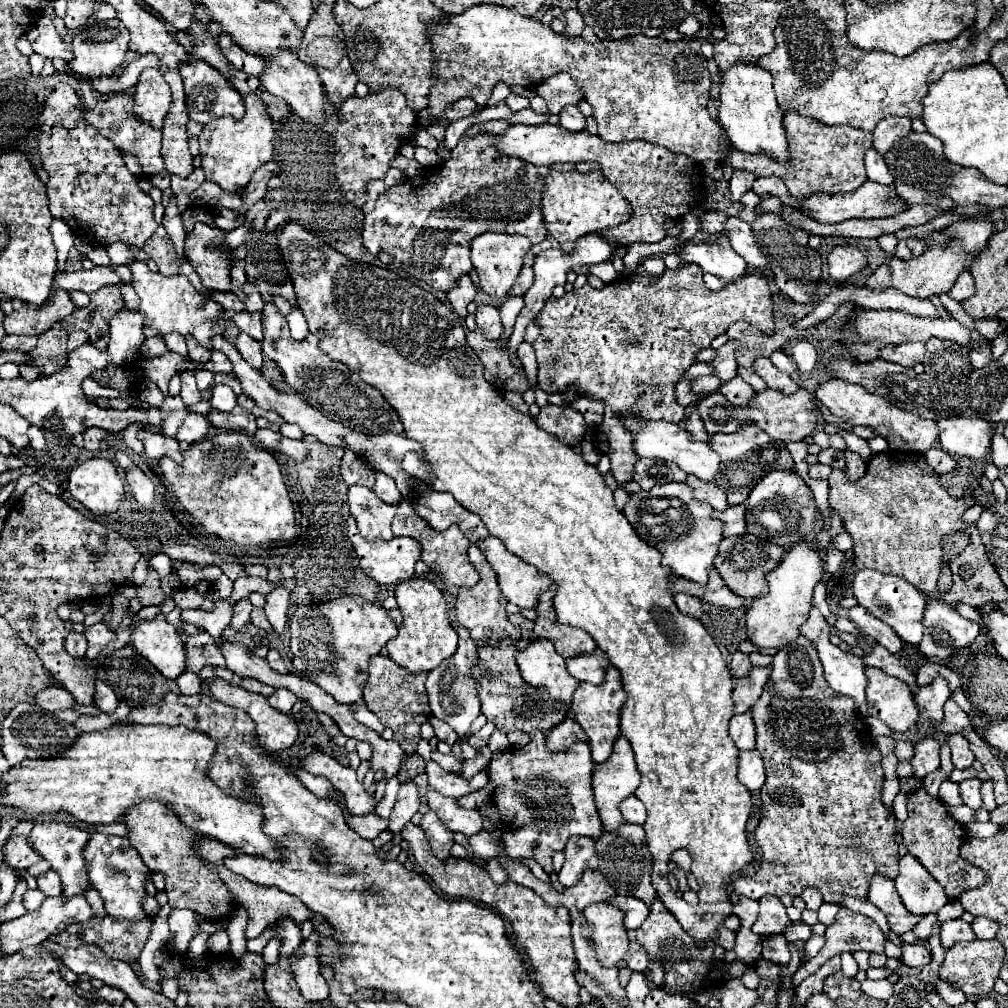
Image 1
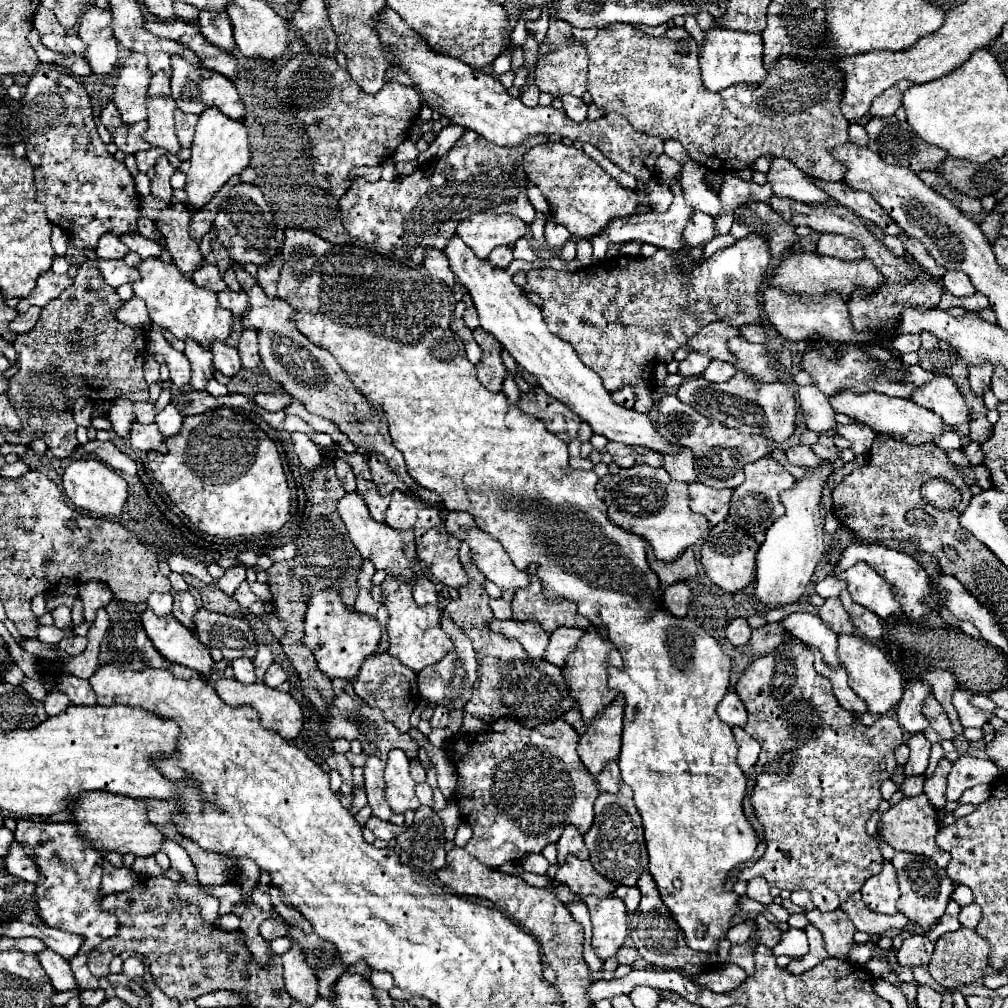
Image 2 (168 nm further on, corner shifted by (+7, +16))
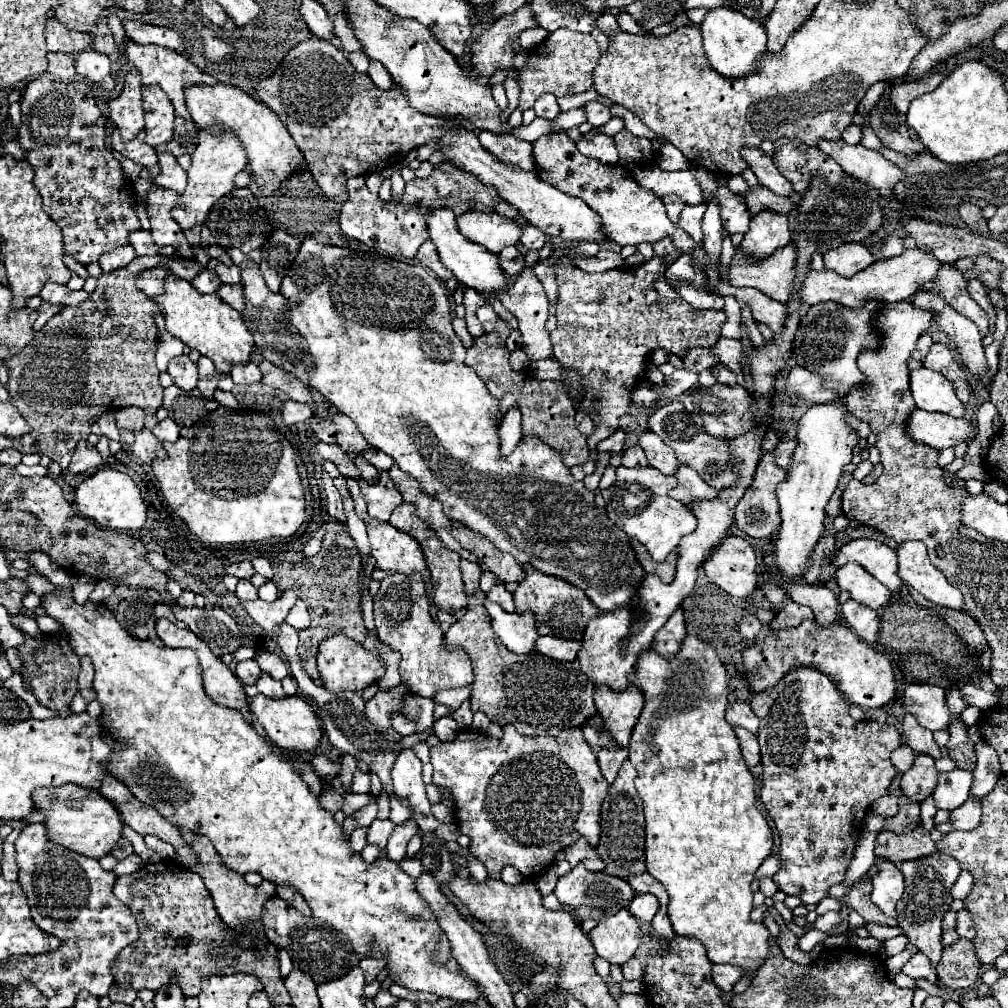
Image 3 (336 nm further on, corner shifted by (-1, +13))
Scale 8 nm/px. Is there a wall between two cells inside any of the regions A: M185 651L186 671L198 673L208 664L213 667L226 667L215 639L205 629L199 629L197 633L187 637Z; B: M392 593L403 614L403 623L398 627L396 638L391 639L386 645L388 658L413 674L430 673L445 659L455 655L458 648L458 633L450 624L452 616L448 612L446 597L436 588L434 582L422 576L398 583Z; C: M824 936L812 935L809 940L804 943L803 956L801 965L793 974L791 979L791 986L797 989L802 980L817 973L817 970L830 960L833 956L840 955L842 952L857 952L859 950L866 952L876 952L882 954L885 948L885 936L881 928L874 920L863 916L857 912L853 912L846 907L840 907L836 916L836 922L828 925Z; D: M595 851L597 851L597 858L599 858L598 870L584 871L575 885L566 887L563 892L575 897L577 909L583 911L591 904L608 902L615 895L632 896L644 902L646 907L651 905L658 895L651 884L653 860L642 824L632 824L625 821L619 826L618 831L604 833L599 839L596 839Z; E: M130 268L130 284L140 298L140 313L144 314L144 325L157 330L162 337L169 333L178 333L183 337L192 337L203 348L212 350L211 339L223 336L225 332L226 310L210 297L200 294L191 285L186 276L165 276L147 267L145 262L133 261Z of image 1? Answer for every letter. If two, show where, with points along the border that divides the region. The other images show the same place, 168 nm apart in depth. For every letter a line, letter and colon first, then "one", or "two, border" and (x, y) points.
A: one
B: one
C: two, border (824, 936), (824, 943), (820, 949), (814, 956), (803, 962)
D: two, border (597, 871), (607, 882), (616, 894)
E: one

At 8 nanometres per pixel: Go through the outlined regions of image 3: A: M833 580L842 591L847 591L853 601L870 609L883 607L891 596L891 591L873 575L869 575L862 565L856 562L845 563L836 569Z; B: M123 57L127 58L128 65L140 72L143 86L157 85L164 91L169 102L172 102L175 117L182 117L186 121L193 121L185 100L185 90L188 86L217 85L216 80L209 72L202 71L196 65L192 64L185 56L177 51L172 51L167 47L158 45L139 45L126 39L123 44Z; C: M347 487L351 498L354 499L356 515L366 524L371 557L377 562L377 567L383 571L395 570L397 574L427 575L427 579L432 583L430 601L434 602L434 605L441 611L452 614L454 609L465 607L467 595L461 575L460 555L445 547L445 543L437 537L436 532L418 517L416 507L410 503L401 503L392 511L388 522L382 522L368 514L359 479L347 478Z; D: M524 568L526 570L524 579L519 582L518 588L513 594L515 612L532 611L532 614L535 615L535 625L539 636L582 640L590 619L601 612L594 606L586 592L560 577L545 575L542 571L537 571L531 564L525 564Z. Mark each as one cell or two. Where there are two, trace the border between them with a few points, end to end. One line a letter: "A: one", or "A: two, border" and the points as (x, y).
A: one
B: one
C: two, border (386, 522), (389, 522), (399, 530), (403, 530), (416, 541), (423, 554), (427, 575)
D: one

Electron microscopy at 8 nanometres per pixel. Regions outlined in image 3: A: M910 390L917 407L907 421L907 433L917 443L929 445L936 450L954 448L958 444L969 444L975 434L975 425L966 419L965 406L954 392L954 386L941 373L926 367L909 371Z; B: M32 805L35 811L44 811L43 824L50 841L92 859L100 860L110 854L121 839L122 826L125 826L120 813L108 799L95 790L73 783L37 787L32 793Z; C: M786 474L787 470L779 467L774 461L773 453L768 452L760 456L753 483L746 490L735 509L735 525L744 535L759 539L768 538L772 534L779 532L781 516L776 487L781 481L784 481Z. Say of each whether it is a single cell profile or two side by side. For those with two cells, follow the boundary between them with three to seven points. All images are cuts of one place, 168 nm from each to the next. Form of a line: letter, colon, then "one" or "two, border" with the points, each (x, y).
A: two, border (917, 408), (929, 412), (937, 411), (962, 417)
B: one
C: one

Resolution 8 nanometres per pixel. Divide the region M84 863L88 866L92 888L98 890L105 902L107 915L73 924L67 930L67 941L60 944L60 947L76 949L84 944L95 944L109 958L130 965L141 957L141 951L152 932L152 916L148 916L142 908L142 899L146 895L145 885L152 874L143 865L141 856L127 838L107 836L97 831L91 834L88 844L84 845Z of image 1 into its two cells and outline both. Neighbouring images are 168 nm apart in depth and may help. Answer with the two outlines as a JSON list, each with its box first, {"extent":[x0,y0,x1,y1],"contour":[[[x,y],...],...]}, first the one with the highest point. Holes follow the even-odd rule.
[{"extent":[84,832,152,921],"contour":[[[93,832],[88,844],[84,845],[84,863],[88,866],[92,888],[98,890],[105,902],[108,916],[117,921],[140,921],[148,917],[142,908],[142,899],[146,895],[145,885],[152,874],[127,838]]]},{"extent":[60,915,152,964],"contour":[[[106,915],[103,918],[92,917],[81,924],[73,924],[67,930],[67,941],[60,944],[60,947],[76,949],[84,944],[95,944],[99,946],[109,958],[132,964],[141,957],[141,951],[147,943],[152,932],[152,916],[140,921],[115,920]]]}]

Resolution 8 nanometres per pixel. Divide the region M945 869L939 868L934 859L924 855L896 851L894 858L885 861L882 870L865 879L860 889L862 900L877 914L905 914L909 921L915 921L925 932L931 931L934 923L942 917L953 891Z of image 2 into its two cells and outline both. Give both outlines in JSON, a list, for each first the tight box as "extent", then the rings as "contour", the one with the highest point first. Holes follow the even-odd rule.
[{"extent":[891,851,953,932],"contour":[[[896,851],[891,863],[897,875],[901,895],[897,901],[899,912],[905,914],[909,921],[915,921],[925,932],[931,931],[932,925],[945,912],[953,891],[953,882],[948,878],[945,869],[939,868],[934,859],[928,859],[924,855]]]},{"extent":[860,861,901,914],"contour":[[[885,861],[879,873],[865,879],[860,893],[864,904],[877,914],[897,914],[897,901],[901,895],[892,863]]]}]

